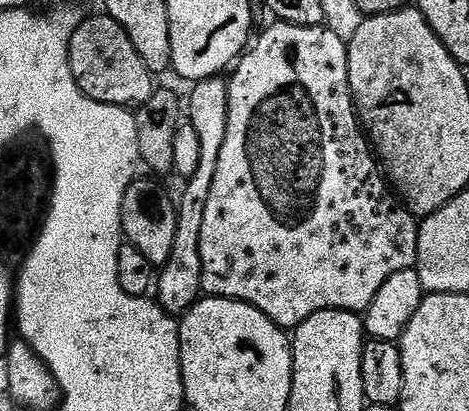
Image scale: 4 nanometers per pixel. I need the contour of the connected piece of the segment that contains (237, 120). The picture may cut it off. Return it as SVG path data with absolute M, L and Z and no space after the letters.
M274 21L272 25L273 26L267 27L266 30L262 32L261 39L259 39L258 42L256 39L256 41L246 49L236 65L232 67L231 73L227 78L229 83L227 140L223 140L223 152L219 152L219 168L215 168L215 180L211 184L211 197L207 199L207 213L203 215L203 232L199 236L199 256L203 260L201 288L206 295L214 298L230 298L231 300L239 300L240 302L251 304L255 308L259 308L259 312L266 314L276 326L280 326L281 329L286 332L292 332L303 324L303 320L315 316L315 312L323 312L324 310L364 312L368 310L371 300L375 300L379 288L383 288L383 284L387 284L387 280L391 276L395 276L395 272L411 270L416 267L421 227L417 215L411 213L409 207L398 197L394 187L391 185L390 179L383 173L382 167L379 165L379 159L367 137L366 131L363 129L362 123L359 121L357 108L353 104L353 93L349 87L349 47L347 43L343 40L339 40L339 36L335 36L335 32L331 32L326 25L296 26L295 24L287 24L286 22L279 21Z

